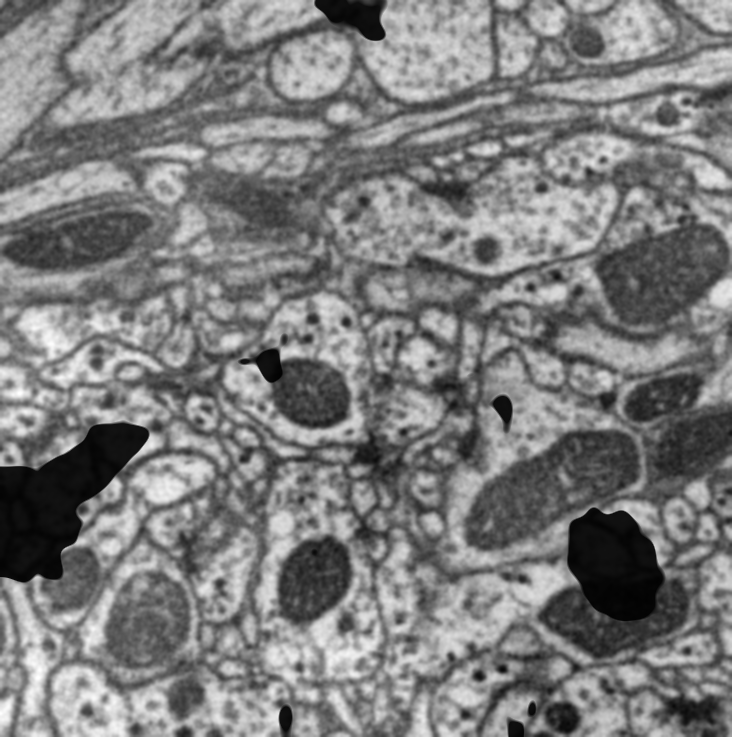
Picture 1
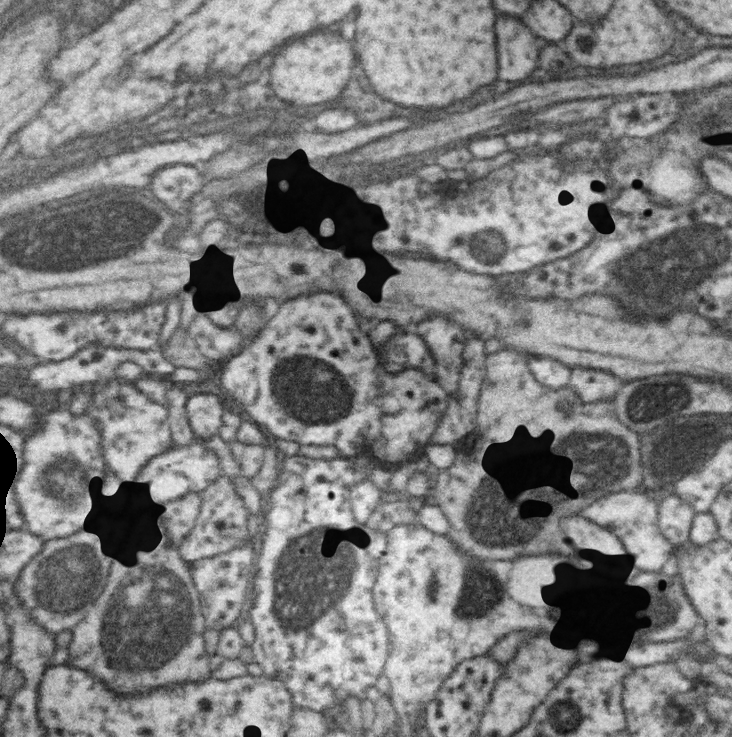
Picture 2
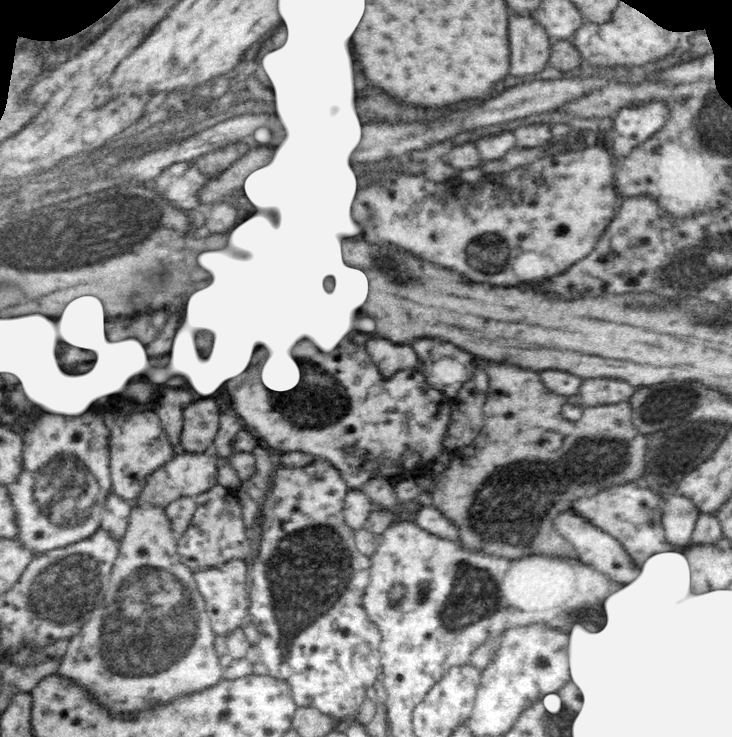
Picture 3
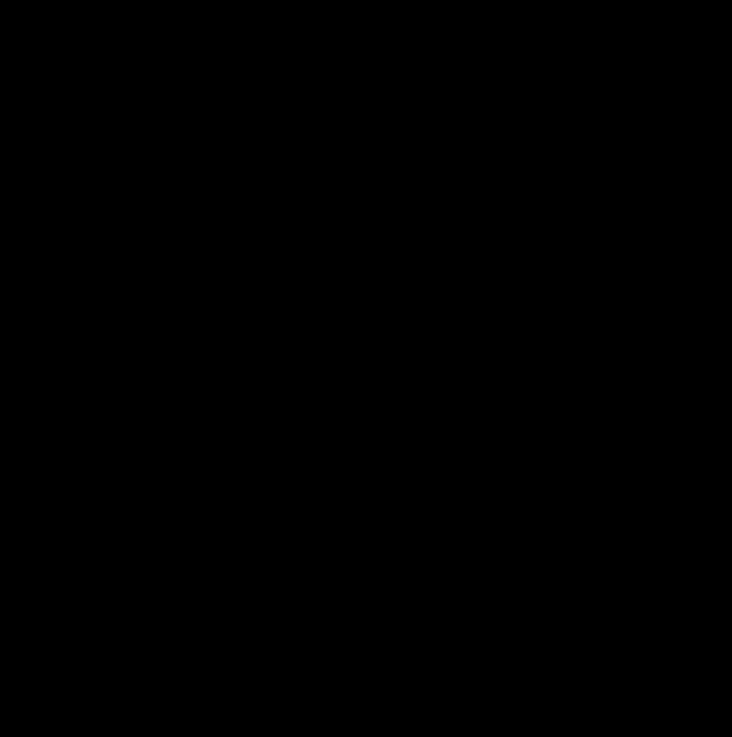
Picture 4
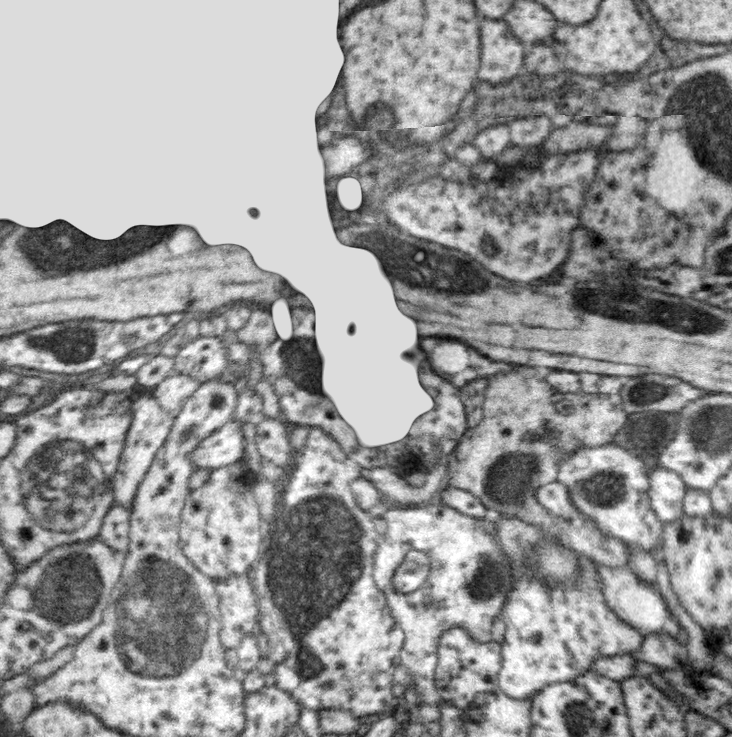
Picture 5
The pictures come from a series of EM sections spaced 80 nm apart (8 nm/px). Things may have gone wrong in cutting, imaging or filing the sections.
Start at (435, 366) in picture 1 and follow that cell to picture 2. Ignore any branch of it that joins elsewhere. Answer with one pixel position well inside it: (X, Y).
(401, 350)

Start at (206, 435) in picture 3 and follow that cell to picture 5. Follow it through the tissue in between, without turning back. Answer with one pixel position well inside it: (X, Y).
(156, 672)

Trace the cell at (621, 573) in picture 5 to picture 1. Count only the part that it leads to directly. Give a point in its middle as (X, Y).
(436, 617)

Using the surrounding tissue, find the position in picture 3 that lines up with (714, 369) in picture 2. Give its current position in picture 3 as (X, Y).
(731, 372)

